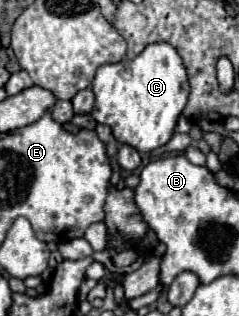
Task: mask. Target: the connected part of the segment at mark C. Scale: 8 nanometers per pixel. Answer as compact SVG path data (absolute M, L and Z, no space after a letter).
M156 42L146 46L134 60L100 66L92 90L96 94L92 118L98 124L108 124L120 144L128 144L138 152L152 152L172 138L190 84L178 52L166 42Z

